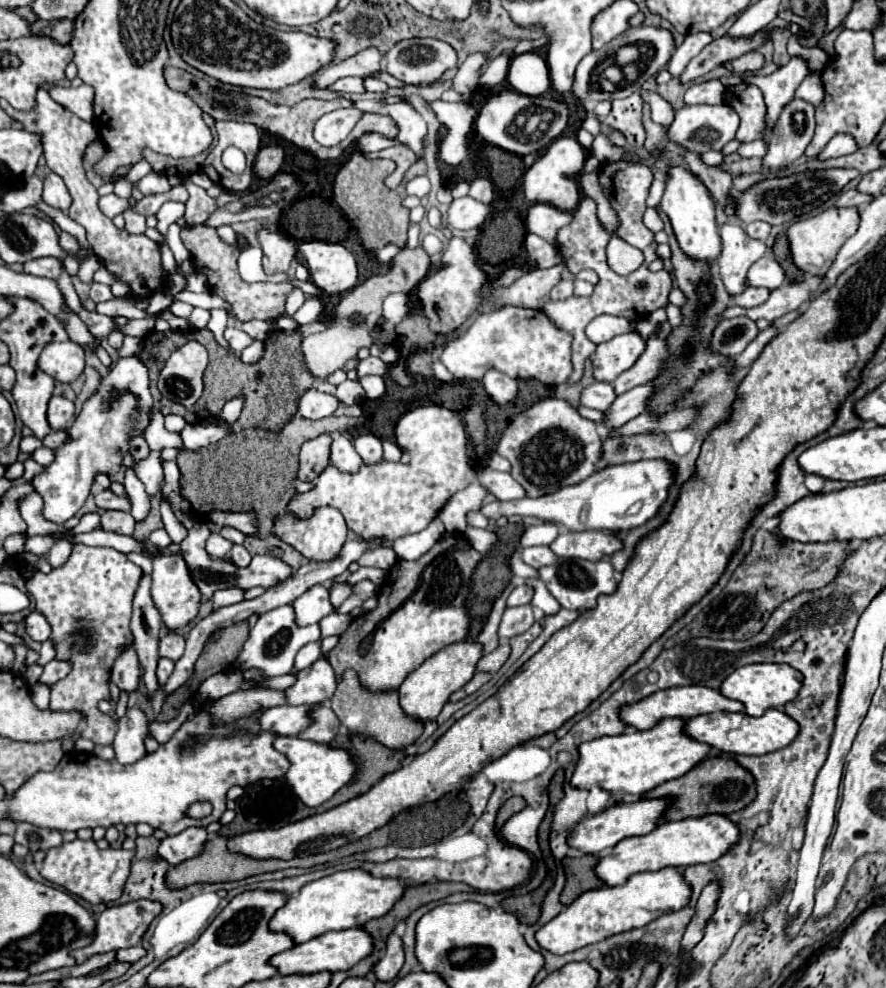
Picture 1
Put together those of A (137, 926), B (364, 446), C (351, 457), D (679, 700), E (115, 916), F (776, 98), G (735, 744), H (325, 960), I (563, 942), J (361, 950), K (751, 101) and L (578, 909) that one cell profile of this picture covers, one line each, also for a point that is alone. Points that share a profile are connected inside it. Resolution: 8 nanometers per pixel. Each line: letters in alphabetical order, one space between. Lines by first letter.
A E
B
C
D
F
G
H J
I L
K

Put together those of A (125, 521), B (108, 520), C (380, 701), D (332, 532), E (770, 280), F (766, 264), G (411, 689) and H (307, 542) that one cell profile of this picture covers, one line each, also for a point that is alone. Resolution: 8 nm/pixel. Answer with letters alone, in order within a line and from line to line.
A B
C
D H
E F
G

